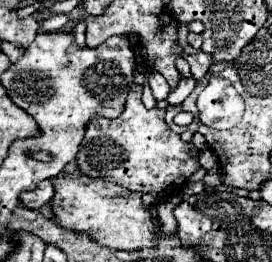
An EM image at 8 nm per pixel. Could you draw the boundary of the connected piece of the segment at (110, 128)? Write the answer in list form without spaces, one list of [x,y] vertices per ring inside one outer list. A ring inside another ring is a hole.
[[[140,84],[132,86],[120,118],[96,118],[88,124],[76,162],[80,172],[90,178],[102,178],[150,196],[164,196],[174,188],[182,188],[186,180],[200,168],[194,144],[182,142],[180,134],[168,128],[164,122],[164,110],[144,108]]]

